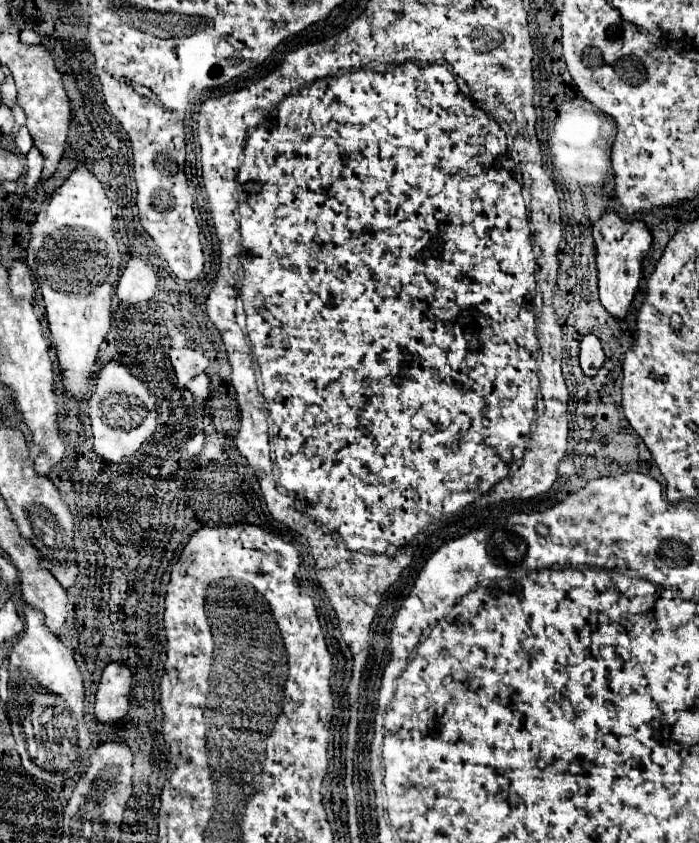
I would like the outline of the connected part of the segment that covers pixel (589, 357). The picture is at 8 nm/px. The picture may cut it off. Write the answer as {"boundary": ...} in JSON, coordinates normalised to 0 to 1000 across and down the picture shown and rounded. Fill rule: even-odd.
{"boundary":[[[837,397],[831,402],[831,419],[828,419],[828,428],[831,428],[831,438],[840,447],[851,447],[854,440],[860,438],[866,421],[863,421],[863,412],[860,405],[851,397]]]}

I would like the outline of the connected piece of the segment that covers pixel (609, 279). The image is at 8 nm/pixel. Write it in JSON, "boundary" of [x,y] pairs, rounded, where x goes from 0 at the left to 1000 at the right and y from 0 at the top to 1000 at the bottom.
{"boundary":[[[866,253],[848,269],[848,284],[854,291],[860,362],[880,378],[894,378],[903,369],[903,357],[914,340],[917,312],[931,293],[931,276],[920,262],[891,262],[880,253]]]}

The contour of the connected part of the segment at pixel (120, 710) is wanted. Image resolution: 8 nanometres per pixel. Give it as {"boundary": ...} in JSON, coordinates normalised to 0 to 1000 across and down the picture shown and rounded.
{"boundary":[[[176,784],[150,791],[136,824],[136,851],[142,858],[162,860],[182,848],[187,822],[187,796]]]}

